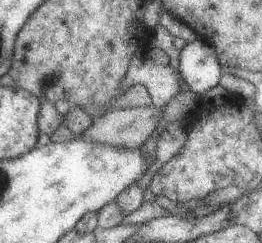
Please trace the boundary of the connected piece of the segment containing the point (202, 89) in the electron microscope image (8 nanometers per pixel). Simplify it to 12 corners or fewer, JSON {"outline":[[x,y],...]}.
{"outline":[[200,37],[180,51],[181,78],[198,97],[224,72]]}

